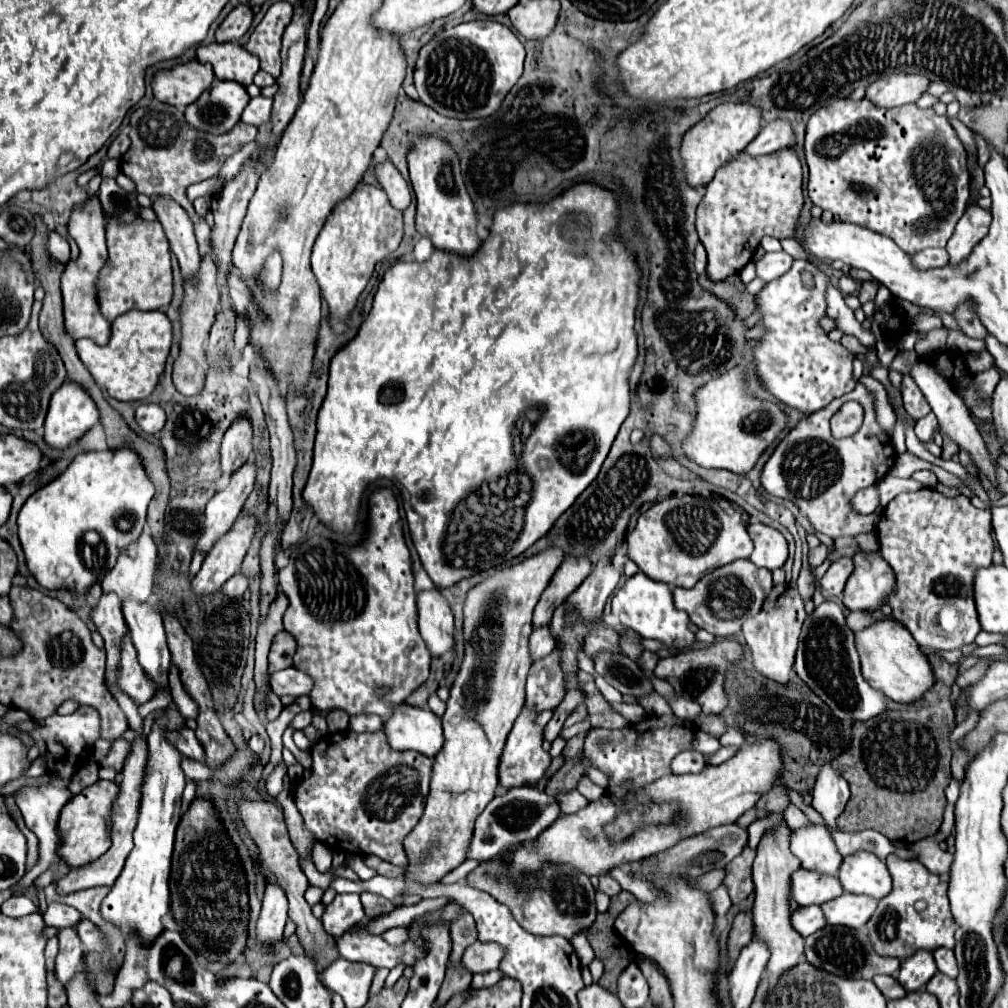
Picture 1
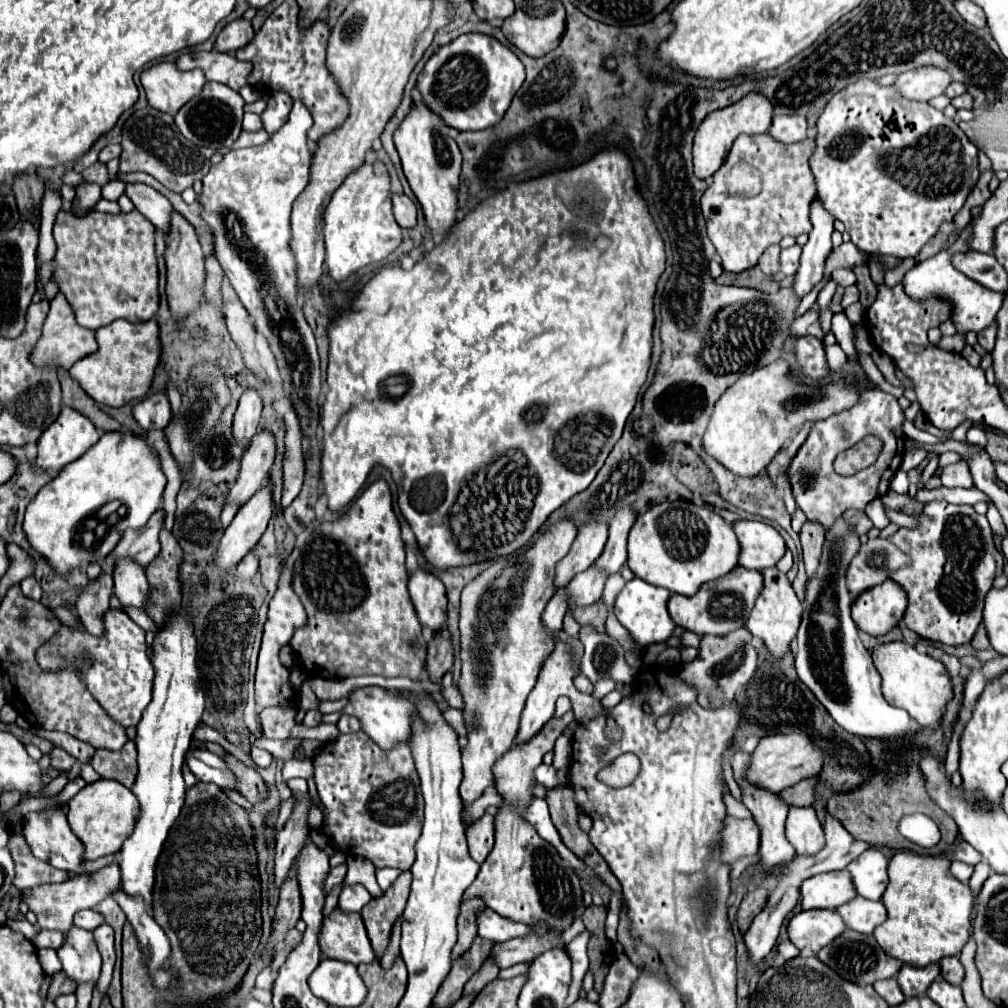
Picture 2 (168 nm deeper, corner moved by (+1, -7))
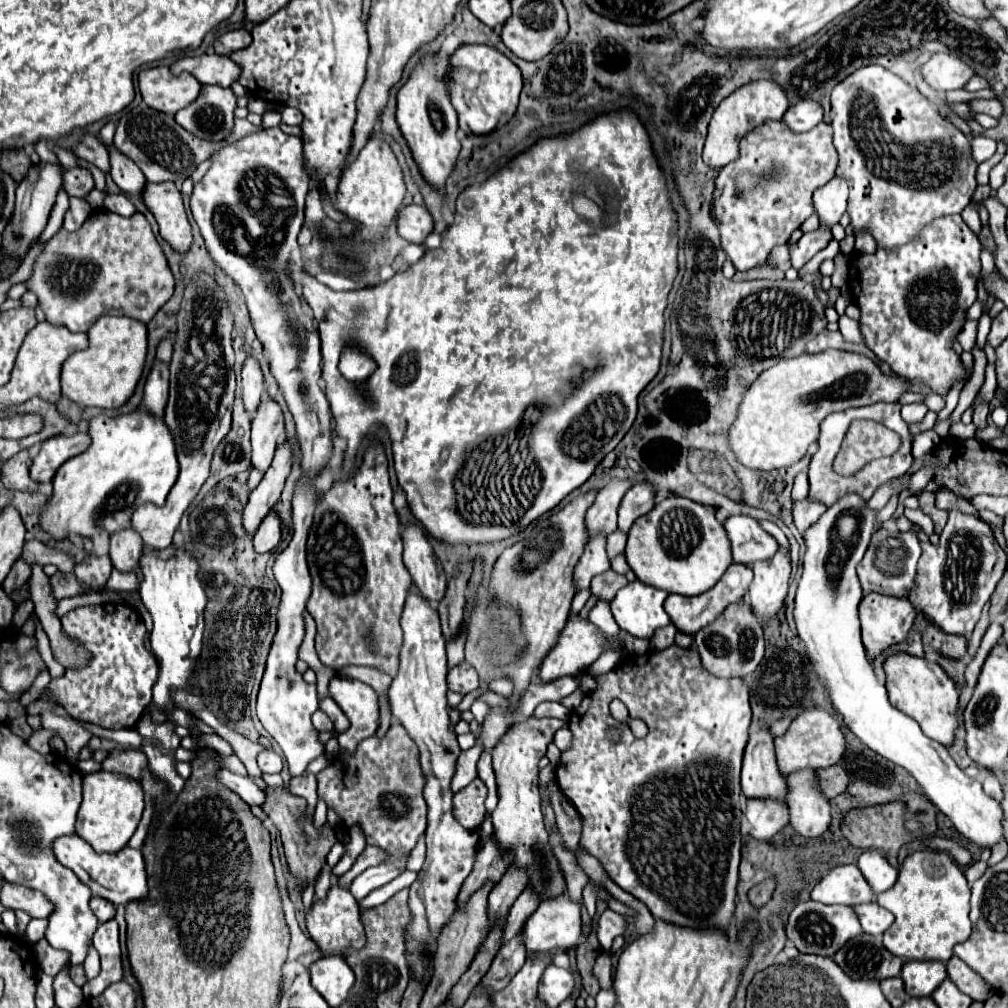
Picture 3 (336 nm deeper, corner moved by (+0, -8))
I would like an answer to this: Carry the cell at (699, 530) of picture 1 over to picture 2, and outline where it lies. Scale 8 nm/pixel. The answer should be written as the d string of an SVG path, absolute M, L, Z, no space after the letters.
M679 500L679 502L657 504L651 510L647 510L645 514L639 514L631 532L629 532L627 552L629 552L627 566L631 568L631 572L637 578L641 578L653 586L667 588L669 592L691 596L701 588L701 584L717 580L717 578L725 576L727 572L731 572L731 568L737 566L739 542L737 542L733 528L729 524L725 524L721 516L717 516L715 512L701 508L693 502Z

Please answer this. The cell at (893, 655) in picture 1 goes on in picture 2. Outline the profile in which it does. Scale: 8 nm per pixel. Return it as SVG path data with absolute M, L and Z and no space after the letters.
M891 642L873 650L873 664L883 678L883 696L887 702L907 710L921 728L933 728L943 720L947 704L953 698L953 684L939 660L917 652L905 642Z

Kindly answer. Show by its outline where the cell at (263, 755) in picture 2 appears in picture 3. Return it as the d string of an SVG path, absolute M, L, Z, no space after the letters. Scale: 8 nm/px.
M264 749L258 755L258 767L262 769L262 773L280 773L282 771L282 759L272 749Z

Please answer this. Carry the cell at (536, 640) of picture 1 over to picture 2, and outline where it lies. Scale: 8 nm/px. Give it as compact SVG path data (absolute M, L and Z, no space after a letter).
M563 586L563 588L557 590L557 594L551 598L551 602L547 604L547 608L543 612L543 622L545 622L547 630L553 632L553 634L557 634L561 630L561 626L563 626L563 616L569 610L567 600L569 600L567 586Z

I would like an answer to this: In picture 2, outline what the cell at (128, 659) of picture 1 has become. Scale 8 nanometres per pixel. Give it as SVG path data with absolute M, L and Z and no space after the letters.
M113 608L103 614L103 626L105 632L101 636L93 636L83 628L81 620L77 620L75 628L63 624L57 636L37 650L37 662L47 672L63 668L79 670L87 690L101 704L101 708L105 708L107 716L123 724L123 728L137 726L153 692L153 666L147 656L145 630L139 628L123 610Z

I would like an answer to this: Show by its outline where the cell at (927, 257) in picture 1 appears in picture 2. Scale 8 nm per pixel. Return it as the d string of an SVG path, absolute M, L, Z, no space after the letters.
M981 252L955 254L953 266L961 270L967 278L983 284L985 288L991 288L995 292L1003 292L1003 288L1007 288L1007 272L999 268L999 262L991 254Z

